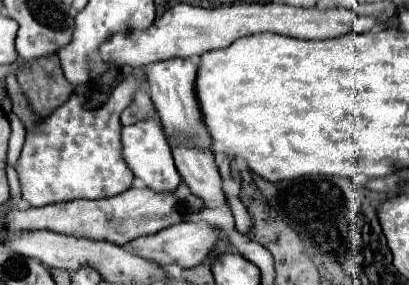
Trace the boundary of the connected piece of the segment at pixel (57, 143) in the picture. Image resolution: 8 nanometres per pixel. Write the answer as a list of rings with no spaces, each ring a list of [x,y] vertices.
[[[134,70],[116,86],[106,104],[90,110],[86,86],[76,86],[64,106],[26,132],[26,142],[16,162],[24,202],[40,208],[78,198],[110,198],[132,188],[134,174],[122,158],[120,114],[132,102],[132,94],[144,84],[142,78],[142,70]]]

